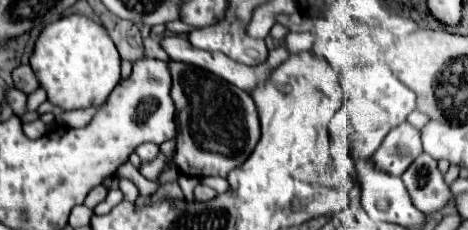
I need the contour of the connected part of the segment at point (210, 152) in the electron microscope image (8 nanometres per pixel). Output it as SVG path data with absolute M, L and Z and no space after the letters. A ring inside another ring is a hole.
M170 62L168 66L172 74L172 100L176 104L176 152L172 158L160 152L154 160L142 162L140 174L156 182L166 166L172 164L186 176L204 178L218 174L226 178L230 168L240 166L260 140L258 110L252 96L198 66L184 62Z

